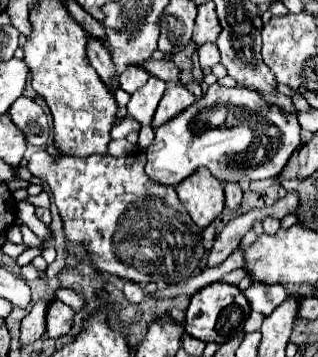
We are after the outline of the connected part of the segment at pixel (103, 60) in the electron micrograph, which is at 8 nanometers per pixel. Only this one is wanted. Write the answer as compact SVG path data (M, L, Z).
M88 37L88 59L90 59L92 67L98 71L100 79L106 83L106 87L110 91L114 91L114 87L110 85L110 77L114 75L114 69L112 69L112 63L110 63L110 53L100 39Z

